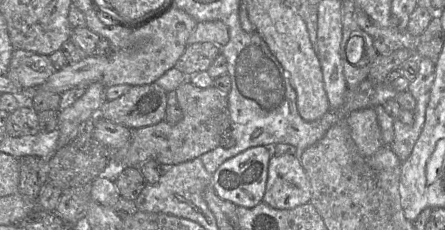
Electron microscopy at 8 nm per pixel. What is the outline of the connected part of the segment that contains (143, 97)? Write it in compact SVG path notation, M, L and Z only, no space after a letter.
M155 82L131 86L115 100L105 100L98 116L133 130L165 118L167 92Z

